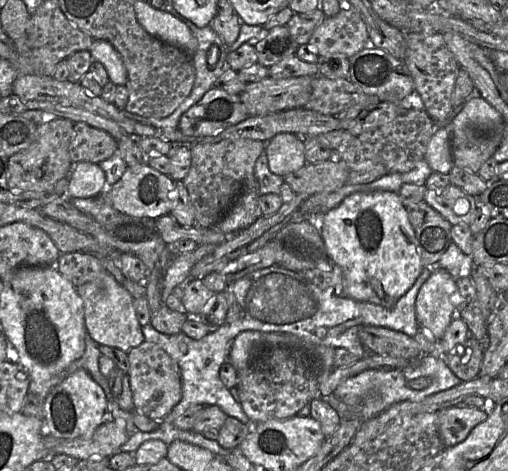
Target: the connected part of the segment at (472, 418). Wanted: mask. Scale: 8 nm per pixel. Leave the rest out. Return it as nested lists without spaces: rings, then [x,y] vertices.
[[[452,406],[438,412],[439,435],[445,447],[464,441],[478,424],[487,420],[489,414],[481,409]]]

